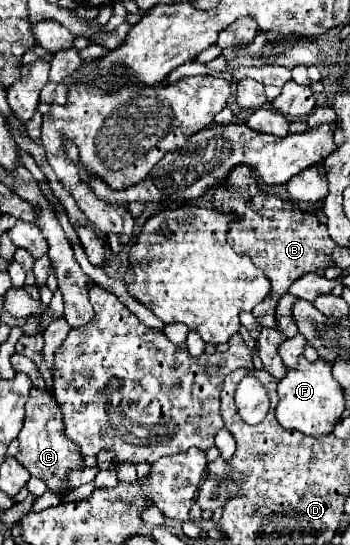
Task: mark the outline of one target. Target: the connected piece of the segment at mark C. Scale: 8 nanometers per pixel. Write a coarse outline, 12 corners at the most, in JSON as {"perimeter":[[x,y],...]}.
{"perimeter":[[32,387],[18,461],[52,493],[72,491],[80,449],[64,435],[60,407]]}

